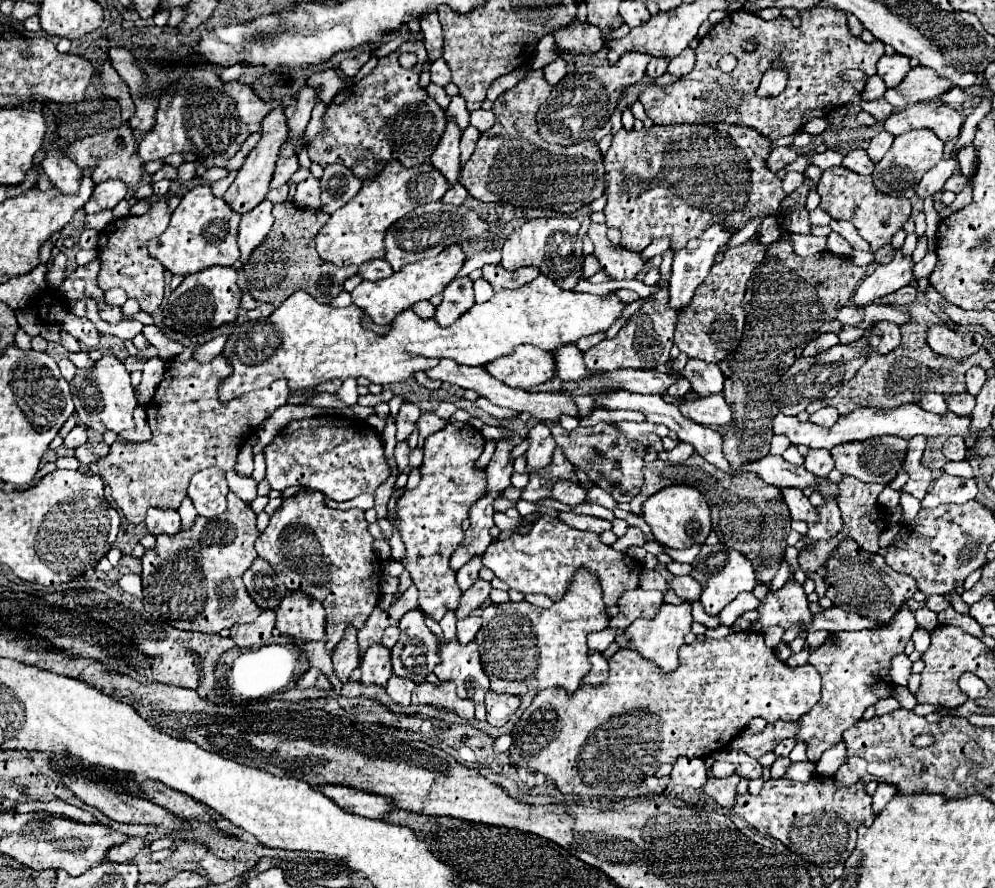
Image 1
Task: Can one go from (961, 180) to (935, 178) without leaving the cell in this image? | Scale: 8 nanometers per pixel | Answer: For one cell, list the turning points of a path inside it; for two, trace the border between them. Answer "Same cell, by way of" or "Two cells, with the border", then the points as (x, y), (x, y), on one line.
Two cells, with the border (942, 191), (944, 184), (954, 174), (954, 172)

